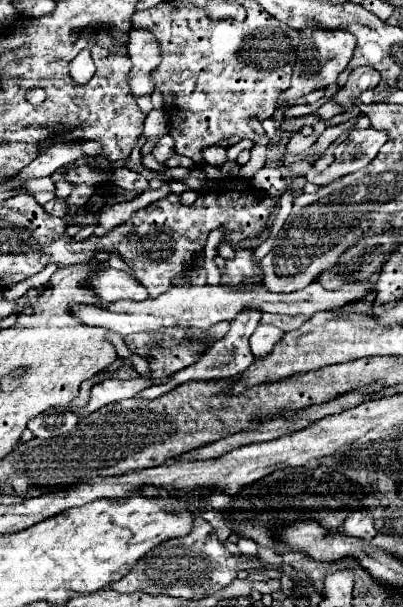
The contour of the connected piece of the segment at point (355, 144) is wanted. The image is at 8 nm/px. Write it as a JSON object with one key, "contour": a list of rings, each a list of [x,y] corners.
{"contour":[[[375,127],[351,129],[349,137],[335,147],[335,161],[323,173],[309,171],[305,177],[315,185],[329,185],[347,173],[367,167],[385,143],[387,143],[385,129]]]}

